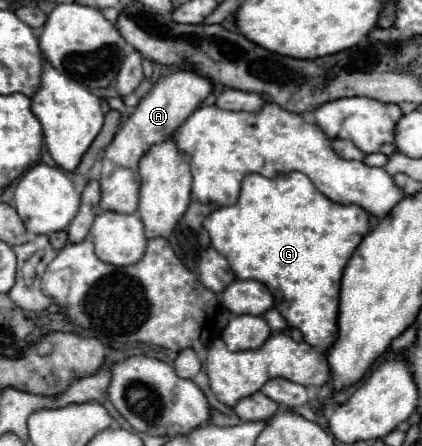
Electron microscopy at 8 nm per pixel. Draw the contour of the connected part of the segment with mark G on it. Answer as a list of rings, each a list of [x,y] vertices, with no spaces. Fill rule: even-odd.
[[[284,173],[272,179],[248,175],[242,181],[240,197],[230,207],[220,207],[204,219],[212,247],[224,255],[238,279],[254,279],[264,283],[276,301],[276,309],[290,327],[302,331],[304,341],[328,353],[338,339],[338,295],[342,271],[356,251],[358,243],[370,231],[368,211],[360,205],[342,205],[324,197],[304,173]]]

